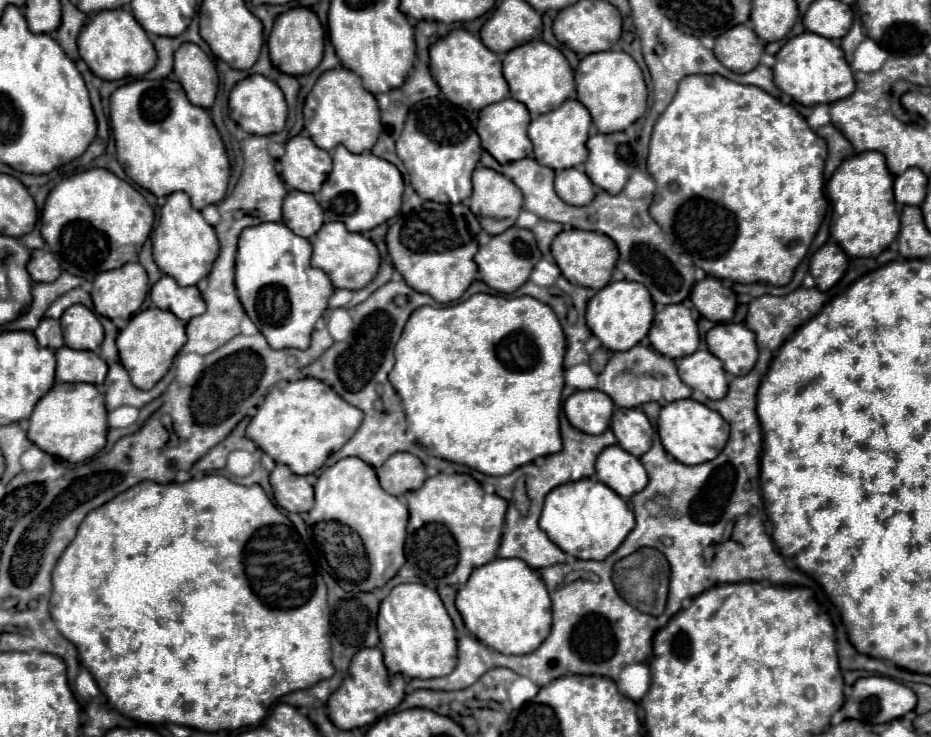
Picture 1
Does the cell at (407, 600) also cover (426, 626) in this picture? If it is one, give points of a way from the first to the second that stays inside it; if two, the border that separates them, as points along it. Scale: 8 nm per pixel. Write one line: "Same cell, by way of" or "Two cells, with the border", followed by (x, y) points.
Same cell, by way of (421, 610)

